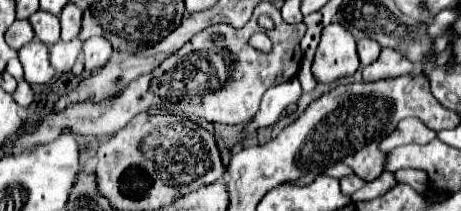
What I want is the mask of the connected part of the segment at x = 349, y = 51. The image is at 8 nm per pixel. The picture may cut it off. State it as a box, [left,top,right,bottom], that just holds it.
[313,24,359,84]

